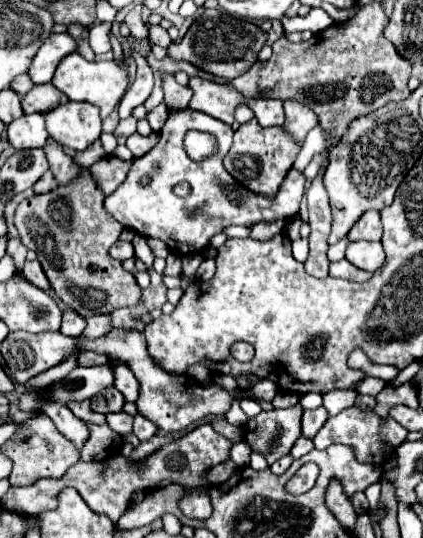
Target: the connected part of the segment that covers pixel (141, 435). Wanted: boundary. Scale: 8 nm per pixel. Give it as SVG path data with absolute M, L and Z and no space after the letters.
M135 416L135 424L133 424L133 434L141 440L141 442L147 442L147 440L151 440L155 434L157 434L159 430L157 430L157 426L153 424L153 422L149 422L147 418L143 418L143 416Z

